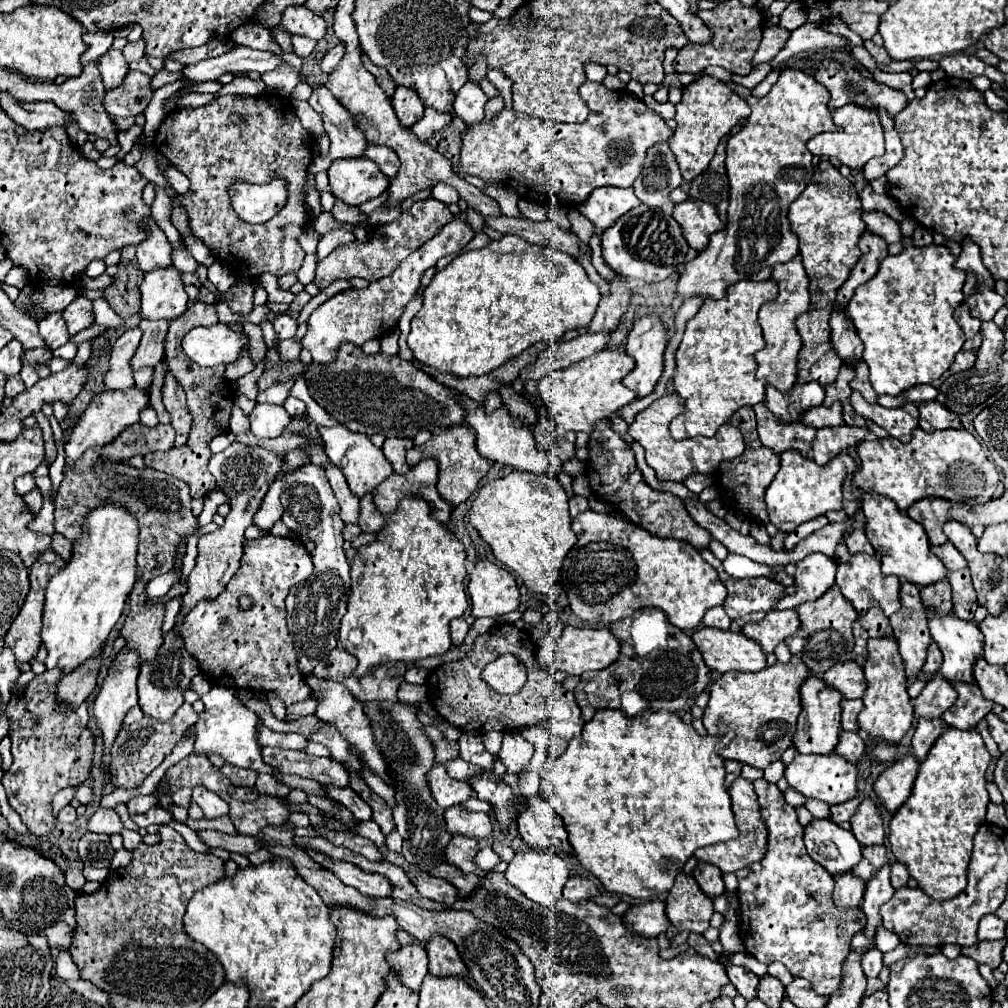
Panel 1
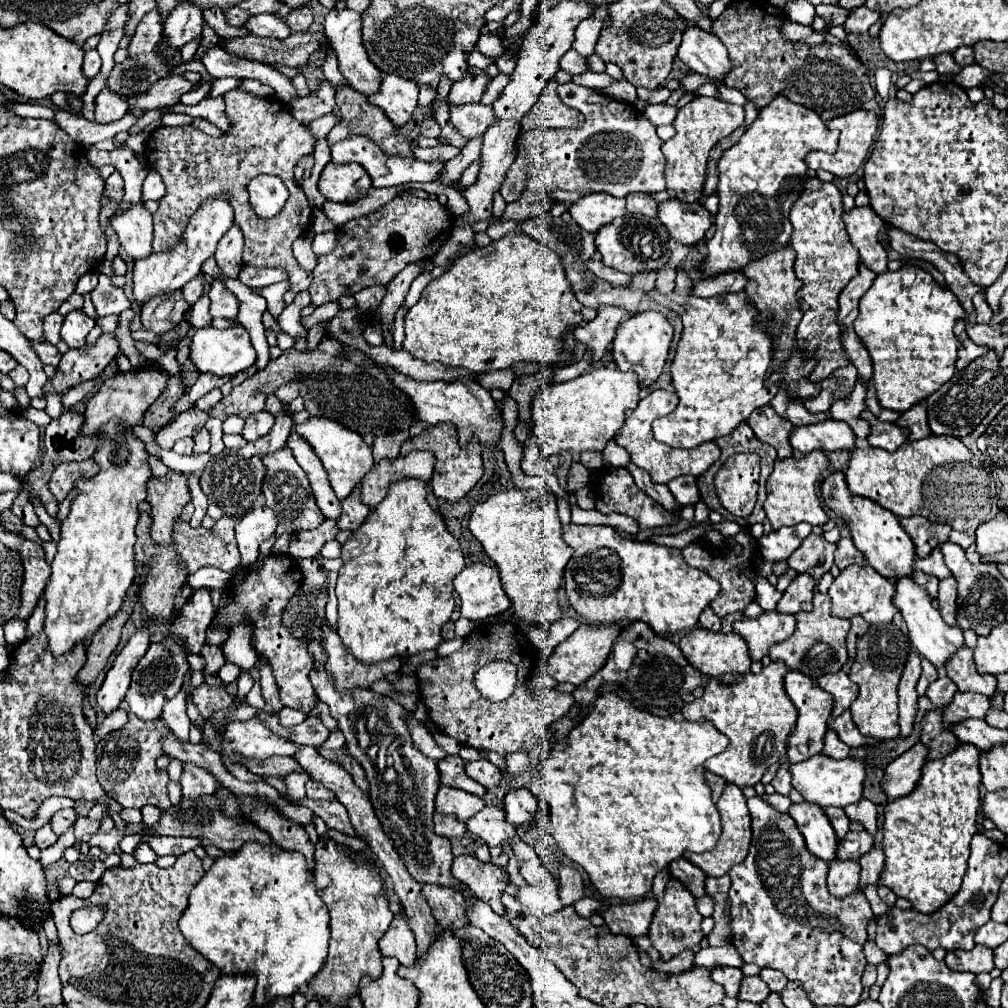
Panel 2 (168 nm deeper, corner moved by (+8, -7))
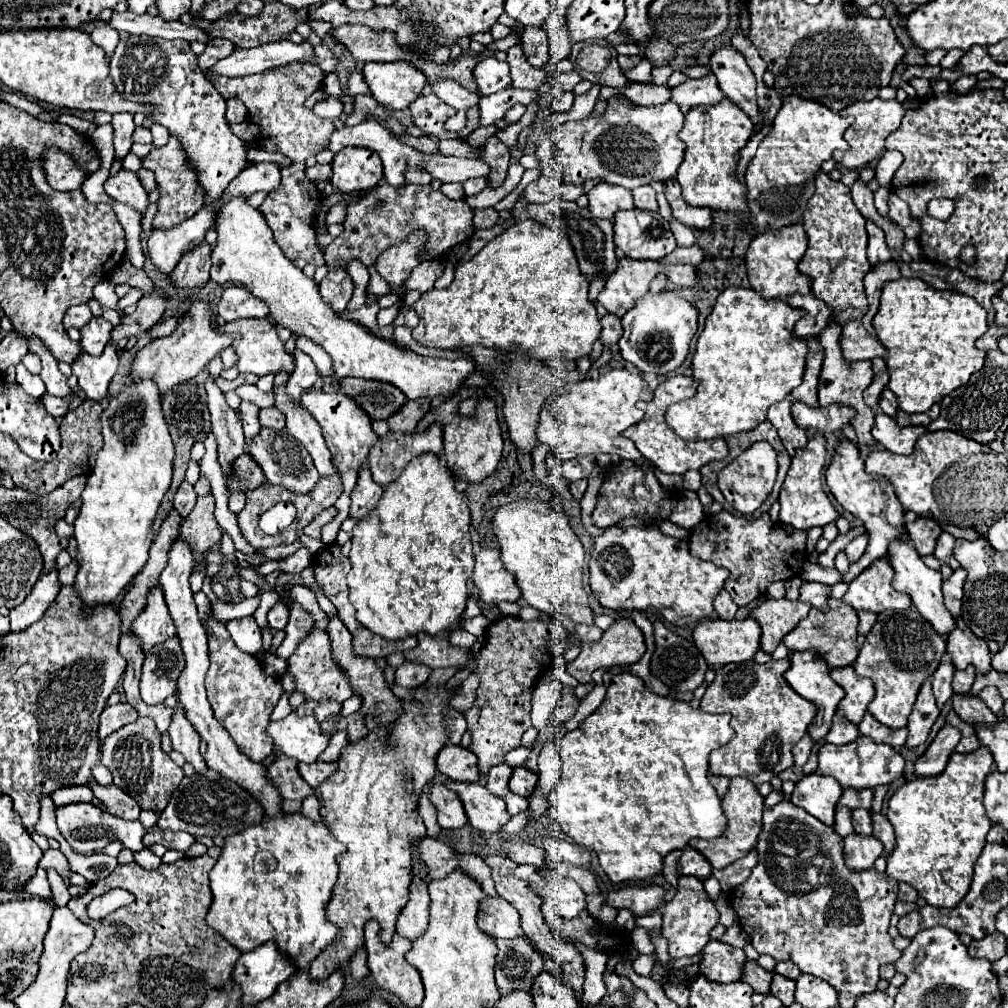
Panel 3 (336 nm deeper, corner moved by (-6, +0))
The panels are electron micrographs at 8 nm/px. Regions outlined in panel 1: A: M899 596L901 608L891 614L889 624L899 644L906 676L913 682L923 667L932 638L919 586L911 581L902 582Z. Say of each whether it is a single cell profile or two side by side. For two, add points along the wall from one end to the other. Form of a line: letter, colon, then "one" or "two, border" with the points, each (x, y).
A: one

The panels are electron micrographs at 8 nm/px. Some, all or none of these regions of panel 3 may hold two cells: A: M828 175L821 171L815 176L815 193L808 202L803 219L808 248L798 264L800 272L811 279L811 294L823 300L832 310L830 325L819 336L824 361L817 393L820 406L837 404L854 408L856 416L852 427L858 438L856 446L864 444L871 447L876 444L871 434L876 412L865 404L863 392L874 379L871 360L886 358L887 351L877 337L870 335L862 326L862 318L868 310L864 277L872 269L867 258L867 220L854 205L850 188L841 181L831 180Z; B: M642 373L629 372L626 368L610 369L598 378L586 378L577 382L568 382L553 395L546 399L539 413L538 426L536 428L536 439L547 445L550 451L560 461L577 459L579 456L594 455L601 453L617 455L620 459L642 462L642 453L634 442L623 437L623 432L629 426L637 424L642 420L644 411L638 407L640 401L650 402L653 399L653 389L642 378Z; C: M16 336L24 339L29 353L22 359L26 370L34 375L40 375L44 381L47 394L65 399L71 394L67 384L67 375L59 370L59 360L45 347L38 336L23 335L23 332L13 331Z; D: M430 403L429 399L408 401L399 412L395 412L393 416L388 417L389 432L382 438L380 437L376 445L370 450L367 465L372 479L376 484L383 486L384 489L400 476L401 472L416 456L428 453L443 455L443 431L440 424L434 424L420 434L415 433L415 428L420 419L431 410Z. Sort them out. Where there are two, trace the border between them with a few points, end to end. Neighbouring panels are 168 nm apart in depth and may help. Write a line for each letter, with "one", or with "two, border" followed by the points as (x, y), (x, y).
A: two, border (831, 320), (840, 329), (838, 344), (841, 355), (849, 361), (870, 361)
B: one
C: two, border (29, 353), (33, 352), (39, 357), (41, 367), (39, 374)
D: two, border (389, 431), (402, 432), (414, 433)

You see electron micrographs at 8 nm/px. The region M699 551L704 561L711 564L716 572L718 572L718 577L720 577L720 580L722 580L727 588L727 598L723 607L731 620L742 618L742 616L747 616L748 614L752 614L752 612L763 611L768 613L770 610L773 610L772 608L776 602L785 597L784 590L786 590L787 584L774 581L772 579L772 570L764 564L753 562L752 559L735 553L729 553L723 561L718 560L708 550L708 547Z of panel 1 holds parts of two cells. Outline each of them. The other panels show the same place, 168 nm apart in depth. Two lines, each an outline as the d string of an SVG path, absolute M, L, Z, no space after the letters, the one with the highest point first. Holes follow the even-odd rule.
M707 548L699 550L704 561L711 564L718 572L718 577L727 588L727 598L723 604L724 611L731 620L742 618L752 612L769 612L776 602L785 597L787 584L766 577L734 578L727 575L723 561L718 560Z
M729 553L726 559L723 560L723 568L727 575L734 578L773 578L773 572L769 567L753 562L752 559L741 554Z

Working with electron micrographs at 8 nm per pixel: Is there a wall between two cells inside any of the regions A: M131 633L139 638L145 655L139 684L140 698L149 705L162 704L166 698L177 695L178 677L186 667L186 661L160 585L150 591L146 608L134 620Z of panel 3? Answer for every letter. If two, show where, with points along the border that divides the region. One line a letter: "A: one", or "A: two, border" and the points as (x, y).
A: two, border (176, 637), (169, 637), (157, 643), (145, 655)

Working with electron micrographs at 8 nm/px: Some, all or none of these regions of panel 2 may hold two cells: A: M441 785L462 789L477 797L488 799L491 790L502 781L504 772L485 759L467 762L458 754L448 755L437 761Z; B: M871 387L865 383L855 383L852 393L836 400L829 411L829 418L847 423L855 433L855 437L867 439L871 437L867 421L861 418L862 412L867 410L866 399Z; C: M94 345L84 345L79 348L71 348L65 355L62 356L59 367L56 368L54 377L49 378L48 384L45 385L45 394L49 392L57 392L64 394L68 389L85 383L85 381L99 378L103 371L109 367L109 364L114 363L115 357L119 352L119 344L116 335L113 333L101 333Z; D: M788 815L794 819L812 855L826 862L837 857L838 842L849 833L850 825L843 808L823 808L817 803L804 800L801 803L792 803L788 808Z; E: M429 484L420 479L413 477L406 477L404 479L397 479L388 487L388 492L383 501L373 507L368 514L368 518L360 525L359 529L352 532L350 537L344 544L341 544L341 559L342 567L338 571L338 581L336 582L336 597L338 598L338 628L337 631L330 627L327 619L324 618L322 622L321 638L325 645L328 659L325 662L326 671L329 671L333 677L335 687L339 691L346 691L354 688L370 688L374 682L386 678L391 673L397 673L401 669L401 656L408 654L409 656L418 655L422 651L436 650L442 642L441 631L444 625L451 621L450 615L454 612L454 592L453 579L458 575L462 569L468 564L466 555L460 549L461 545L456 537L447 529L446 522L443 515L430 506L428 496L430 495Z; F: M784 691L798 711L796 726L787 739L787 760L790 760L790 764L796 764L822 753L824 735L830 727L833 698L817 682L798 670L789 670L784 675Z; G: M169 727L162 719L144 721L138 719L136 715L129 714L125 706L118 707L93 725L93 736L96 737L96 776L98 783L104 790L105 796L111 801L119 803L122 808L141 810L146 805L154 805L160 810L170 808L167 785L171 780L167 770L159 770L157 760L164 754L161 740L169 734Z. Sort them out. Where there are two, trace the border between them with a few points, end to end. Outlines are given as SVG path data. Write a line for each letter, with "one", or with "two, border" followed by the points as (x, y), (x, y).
A: two, border (467, 762), (464, 765), (465, 772), (489, 793)
B: one
C: one
D: two, border (824, 808), (823, 813), (827, 817), (838, 840)
E: two, border (337, 631), (343, 646), (359, 662), (371, 663), (394, 655), (400, 656)
F: one
G: two, border (129, 714), (127, 721), (120, 728), (107, 732), (96, 739)

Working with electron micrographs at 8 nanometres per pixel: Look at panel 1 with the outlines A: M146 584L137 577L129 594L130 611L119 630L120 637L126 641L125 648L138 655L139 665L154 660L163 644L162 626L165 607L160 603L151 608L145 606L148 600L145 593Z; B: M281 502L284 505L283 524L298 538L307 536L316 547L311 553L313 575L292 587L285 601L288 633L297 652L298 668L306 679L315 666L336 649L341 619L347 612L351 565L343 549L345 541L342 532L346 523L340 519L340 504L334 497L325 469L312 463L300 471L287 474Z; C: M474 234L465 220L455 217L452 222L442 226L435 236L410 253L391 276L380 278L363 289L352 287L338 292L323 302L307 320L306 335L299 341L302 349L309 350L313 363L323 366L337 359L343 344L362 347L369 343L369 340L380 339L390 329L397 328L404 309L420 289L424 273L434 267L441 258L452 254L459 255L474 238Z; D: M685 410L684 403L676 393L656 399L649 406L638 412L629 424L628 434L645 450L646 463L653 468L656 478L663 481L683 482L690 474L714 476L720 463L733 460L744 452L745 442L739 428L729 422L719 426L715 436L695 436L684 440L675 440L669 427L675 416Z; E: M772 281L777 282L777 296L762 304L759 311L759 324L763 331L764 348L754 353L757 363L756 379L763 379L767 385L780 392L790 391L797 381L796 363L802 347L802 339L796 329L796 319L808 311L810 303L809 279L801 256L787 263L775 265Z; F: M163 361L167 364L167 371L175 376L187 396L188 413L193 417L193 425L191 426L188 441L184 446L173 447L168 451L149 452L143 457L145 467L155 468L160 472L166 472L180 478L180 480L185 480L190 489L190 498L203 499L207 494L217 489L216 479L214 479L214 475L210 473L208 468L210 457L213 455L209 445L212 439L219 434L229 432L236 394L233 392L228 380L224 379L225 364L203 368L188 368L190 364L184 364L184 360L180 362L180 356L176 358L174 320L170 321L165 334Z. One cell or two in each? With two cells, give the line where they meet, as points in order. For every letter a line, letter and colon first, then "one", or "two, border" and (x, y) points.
A: one
B: one
C: one
D: one
E: one
F: one

